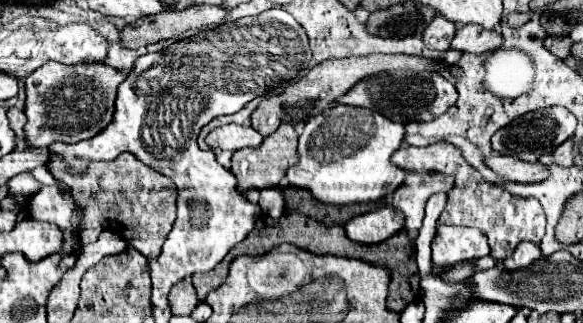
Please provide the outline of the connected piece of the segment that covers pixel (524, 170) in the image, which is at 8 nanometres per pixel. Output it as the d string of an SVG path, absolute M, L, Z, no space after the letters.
M491 156L487 158L487 166L499 176L511 182L539 182L547 176L547 170L539 162L523 162L511 156Z

